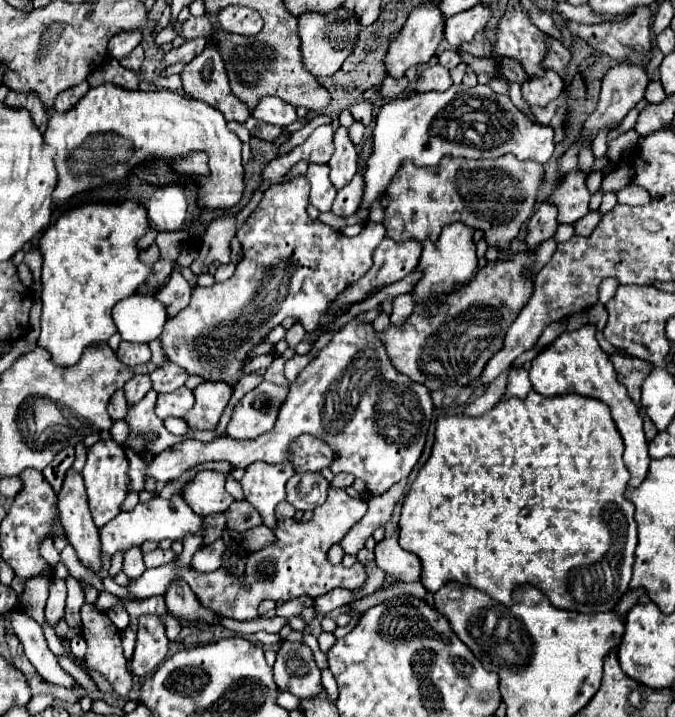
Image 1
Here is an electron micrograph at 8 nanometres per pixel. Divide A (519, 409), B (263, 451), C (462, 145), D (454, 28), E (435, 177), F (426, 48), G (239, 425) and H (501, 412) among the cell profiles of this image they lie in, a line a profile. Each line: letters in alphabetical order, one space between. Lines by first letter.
A H
B
C
D
E
F
G

